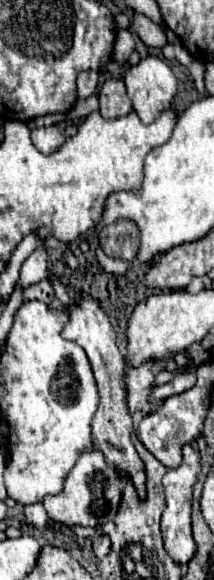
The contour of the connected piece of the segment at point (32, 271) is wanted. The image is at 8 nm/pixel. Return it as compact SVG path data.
M39 246L21 266L21 274L17 280L19 288L27 288L31 284L37 284L39 280L47 278L47 252L45 246Z

